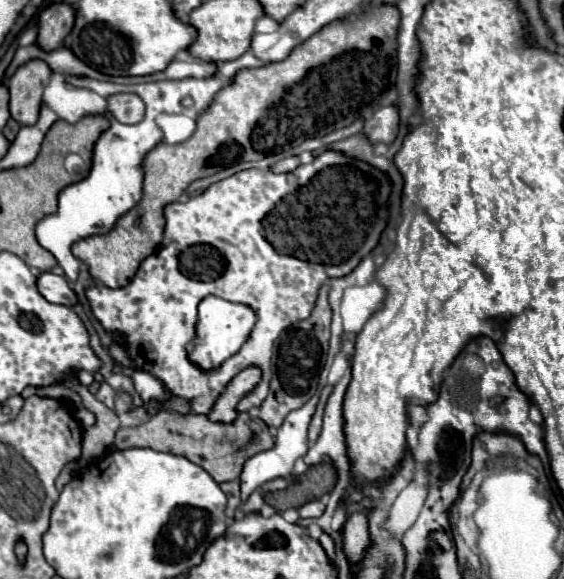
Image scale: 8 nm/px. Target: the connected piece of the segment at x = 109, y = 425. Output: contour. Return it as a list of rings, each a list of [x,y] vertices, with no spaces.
[[[77,373],[63,379],[63,385],[67,389],[79,393],[83,407],[87,407],[97,417],[97,423],[93,427],[85,429],[85,435],[83,435],[83,453],[79,459],[79,465],[83,467],[83,465],[91,463],[93,459],[101,457],[107,449],[111,449],[115,431],[119,429],[121,423],[119,423],[119,417],[115,415],[115,411],[111,411],[101,401],[97,401],[95,395],[91,395],[91,391],[85,385],[79,385],[79,381],[75,381],[75,377],[77,377]]]

